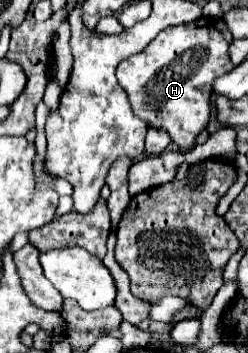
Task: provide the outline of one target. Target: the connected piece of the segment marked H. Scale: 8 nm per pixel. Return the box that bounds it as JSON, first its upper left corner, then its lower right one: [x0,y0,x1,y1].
[116,18,232,152]

